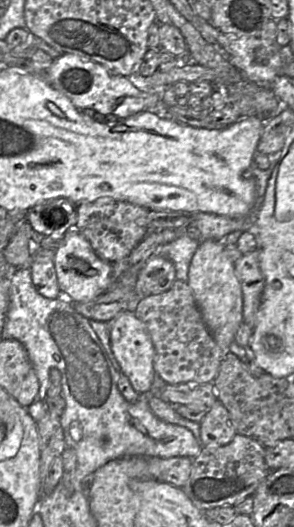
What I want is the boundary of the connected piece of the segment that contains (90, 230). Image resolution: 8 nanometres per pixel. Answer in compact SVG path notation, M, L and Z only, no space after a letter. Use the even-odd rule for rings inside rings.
M99 199L78 204L75 229L84 236L95 253L110 263L125 259L148 234L149 209L126 201Z

